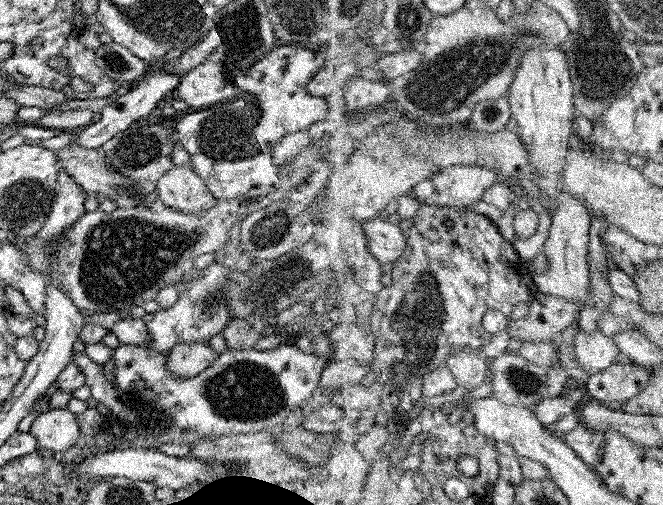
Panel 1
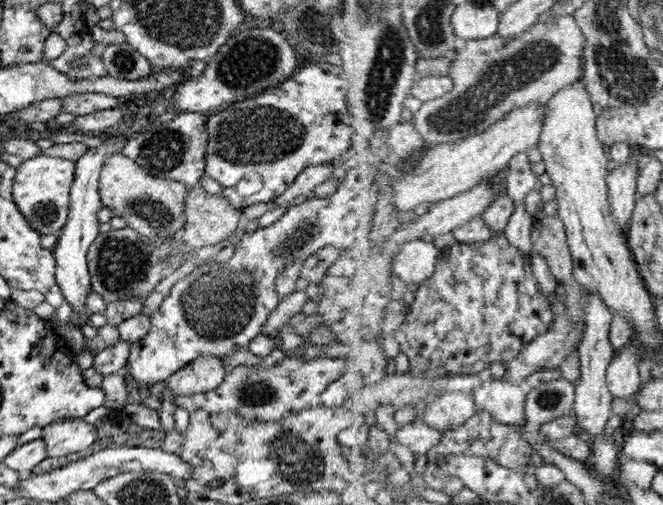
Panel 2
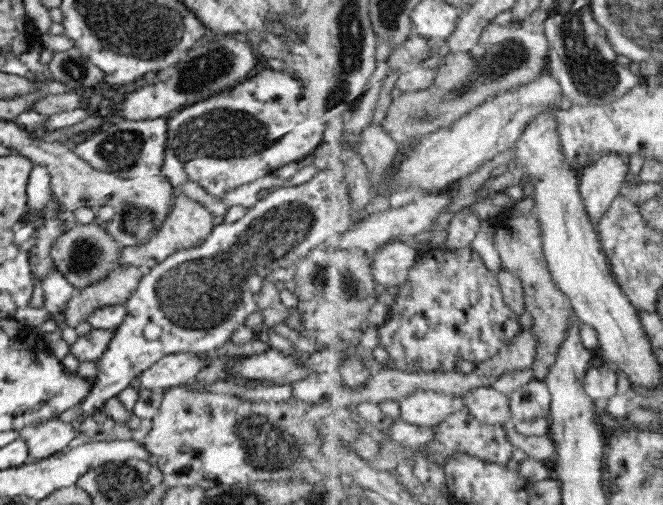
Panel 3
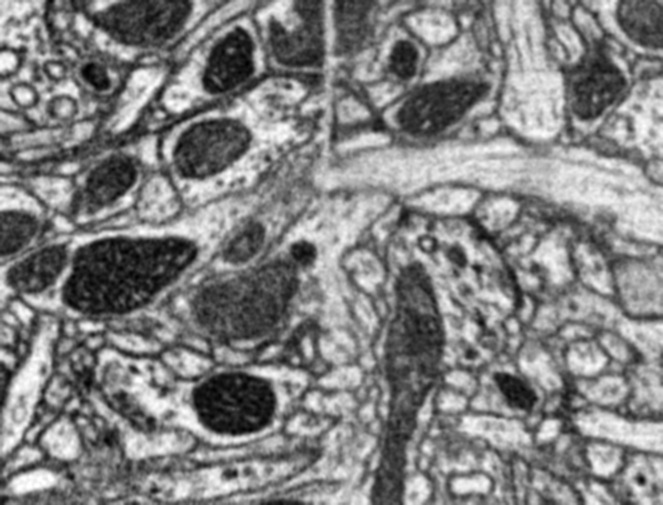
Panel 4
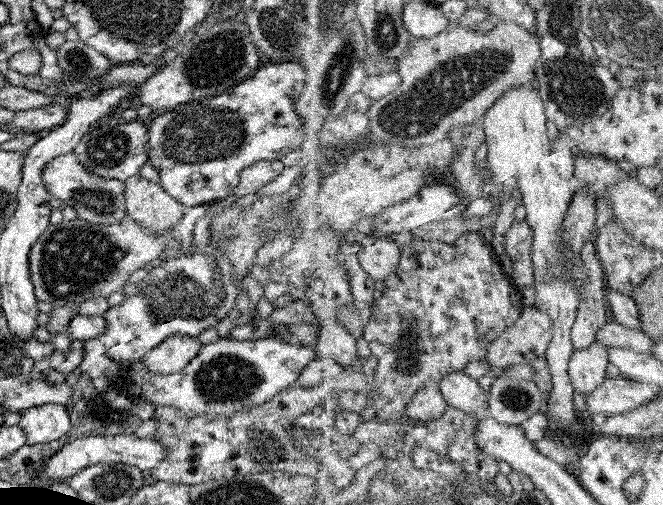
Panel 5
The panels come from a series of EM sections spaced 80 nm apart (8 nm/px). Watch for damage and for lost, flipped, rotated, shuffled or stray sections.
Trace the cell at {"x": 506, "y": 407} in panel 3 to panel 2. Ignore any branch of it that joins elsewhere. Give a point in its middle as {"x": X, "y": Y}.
{"x": 503, "y": 400}

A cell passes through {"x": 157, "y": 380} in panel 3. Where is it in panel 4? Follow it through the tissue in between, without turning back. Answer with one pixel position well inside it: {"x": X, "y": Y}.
{"x": 183, "y": 362}

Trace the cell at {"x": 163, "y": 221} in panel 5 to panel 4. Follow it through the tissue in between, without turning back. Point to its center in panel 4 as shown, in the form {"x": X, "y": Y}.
{"x": 157, "y": 203}

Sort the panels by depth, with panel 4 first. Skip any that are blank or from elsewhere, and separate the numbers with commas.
4, 1, 5, 2, 3

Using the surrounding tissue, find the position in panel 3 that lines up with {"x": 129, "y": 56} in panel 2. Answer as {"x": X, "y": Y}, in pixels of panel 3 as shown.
{"x": 83, "y": 61}

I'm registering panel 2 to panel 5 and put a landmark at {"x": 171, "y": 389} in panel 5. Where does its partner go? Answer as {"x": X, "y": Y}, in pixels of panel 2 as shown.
{"x": 203, "y": 406}

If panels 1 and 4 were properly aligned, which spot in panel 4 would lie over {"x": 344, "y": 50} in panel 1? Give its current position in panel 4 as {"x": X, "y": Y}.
{"x": 340, "y": 78}

